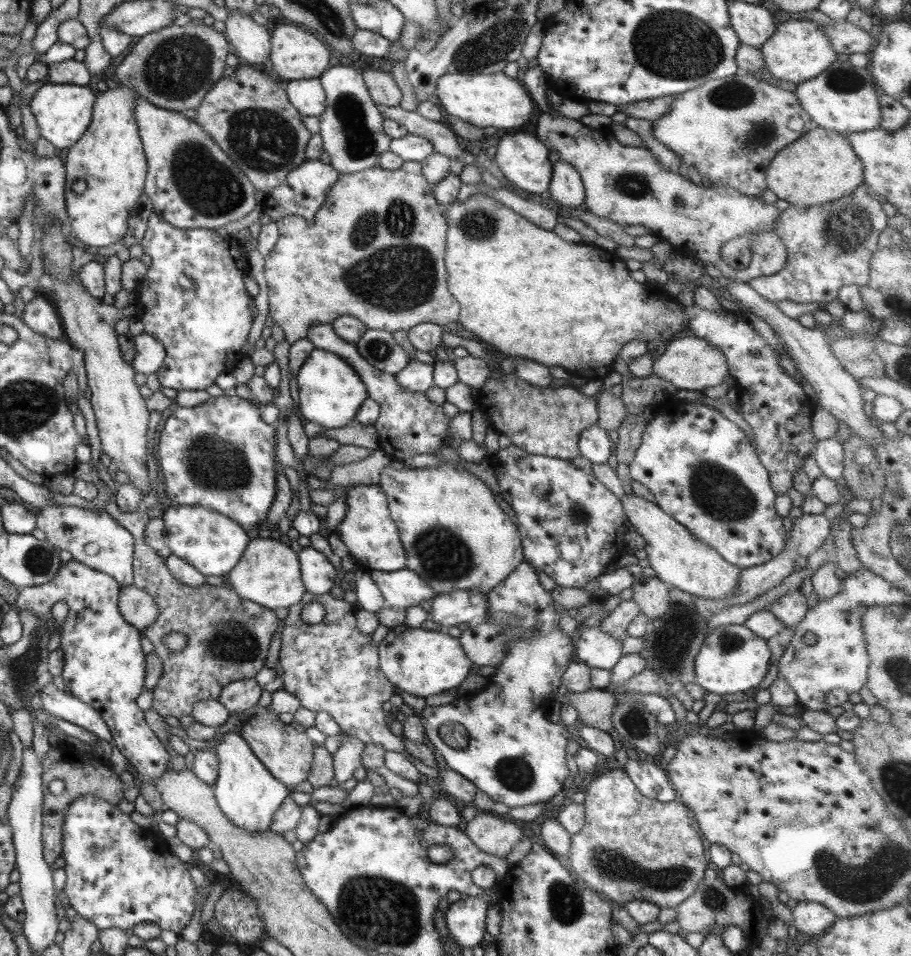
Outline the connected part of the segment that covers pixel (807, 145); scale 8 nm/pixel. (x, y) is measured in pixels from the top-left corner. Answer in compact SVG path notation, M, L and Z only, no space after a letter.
M814 126L787 148L777 152L765 170L765 185L779 200L817 206L851 194L864 183L863 172L862 163L843 135Z

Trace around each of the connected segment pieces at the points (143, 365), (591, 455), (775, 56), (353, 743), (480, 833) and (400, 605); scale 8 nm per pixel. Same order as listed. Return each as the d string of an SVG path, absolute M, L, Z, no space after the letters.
M140 333L132 338L134 342L134 356L131 366L134 372L140 372L146 377L157 372L165 358L165 349L156 338Z
M597 424L589 425L589 428L585 428L579 433L578 449L580 456L593 464L607 462L607 458L611 454L611 442L607 437L607 431L599 428Z
M787 18L784 23L780 23L770 38L760 46L761 57L763 57L763 70L769 72L773 78L799 84L809 78L815 78L821 70L825 70L831 62L835 62L838 53L833 51L829 39L819 25L811 20L795 20Z
M345 735L341 739L337 751L332 754L333 778L337 784L352 778L353 770L361 766L363 747L363 742L351 735Z
M481 811L466 823L464 833L477 849L498 858L505 858L513 845L523 837L517 824Z
M405 567L393 572L371 570L367 573L373 579L387 608L405 610L434 597L429 586Z

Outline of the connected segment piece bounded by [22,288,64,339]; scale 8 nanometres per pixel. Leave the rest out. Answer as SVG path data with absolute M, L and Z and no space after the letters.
M38 288L36 290L33 299L24 304L22 321L37 334L52 339L63 339L64 330L57 316L57 311L47 296L44 296Z

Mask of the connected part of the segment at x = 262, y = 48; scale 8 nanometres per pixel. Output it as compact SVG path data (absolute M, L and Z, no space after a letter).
M228 9L228 14L223 34L240 64L253 67L266 64L270 51L270 27L255 23L249 15L235 9Z

